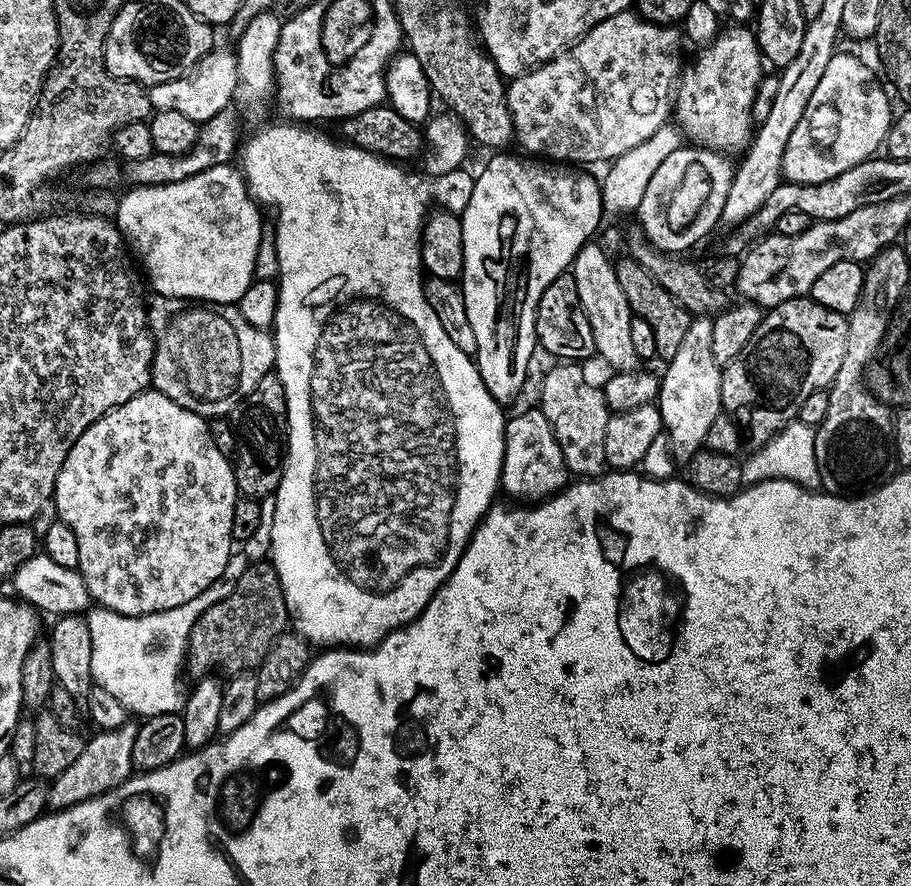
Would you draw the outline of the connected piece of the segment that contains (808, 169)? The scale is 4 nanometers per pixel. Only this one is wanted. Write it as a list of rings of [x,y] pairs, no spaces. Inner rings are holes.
[[[837,52],[832,56],[822,79],[810,94],[802,122],[794,126],[790,142],[786,142],[785,181],[793,184],[817,184],[852,169],[860,161],[871,159],[888,136],[894,111],[884,89],[870,86],[869,66],[852,54]]]

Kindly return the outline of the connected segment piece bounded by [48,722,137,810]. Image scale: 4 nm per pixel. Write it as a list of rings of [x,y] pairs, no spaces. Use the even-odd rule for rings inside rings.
[[[129,722],[114,730],[100,730],[97,736],[88,736],[84,741],[82,754],[62,774],[48,784],[48,808],[63,810],[78,802],[86,802],[90,798],[114,790],[122,782],[133,775],[132,759],[134,758],[134,738],[137,725]]]

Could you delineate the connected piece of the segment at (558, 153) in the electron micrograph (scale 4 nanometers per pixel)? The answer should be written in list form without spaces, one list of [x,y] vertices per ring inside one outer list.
[[[632,10],[619,12],[602,22],[598,22],[598,26],[594,26],[586,35],[581,36],[575,44],[565,48],[552,60],[547,60],[538,68],[531,68],[528,72],[523,72],[507,85],[508,105],[516,131],[515,143],[517,145],[520,143],[525,148],[523,151],[533,157],[547,158],[552,162],[567,162],[573,166],[592,166],[588,164],[596,164],[599,160],[611,162],[618,159],[622,154],[626,154],[626,150],[634,150],[634,146],[642,146],[642,142],[651,138],[662,125],[669,123],[670,105],[673,103],[674,89],[682,71],[680,40],[682,41],[682,32],[679,27],[667,24],[651,24],[650,21],[645,20],[643,16]]]

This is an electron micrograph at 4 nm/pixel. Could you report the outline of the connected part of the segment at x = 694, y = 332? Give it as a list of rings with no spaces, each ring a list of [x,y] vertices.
[[[693,319],[690,330],[686,330],[686,338],[682,338],[682,346],[678,346],[678,354],[667,361],[665,368],[668,369],[660,376],[660,423],[677,462],[692,460],[694,454],[704,448],[710,425],[722,410],[722,365],[714,358],[714,349],[710,344],[711,333],[711,319]]]

